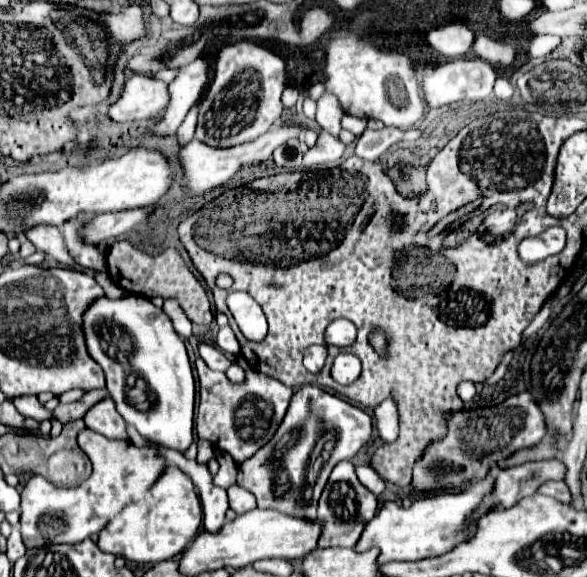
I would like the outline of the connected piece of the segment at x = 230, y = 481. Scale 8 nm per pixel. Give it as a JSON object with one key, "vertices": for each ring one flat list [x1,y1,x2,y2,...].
{"vertices":[[218,452,216,459,219,463,219,471,213,478,213,483,224,489,236,484,238,465,232,460,230,454]]}

